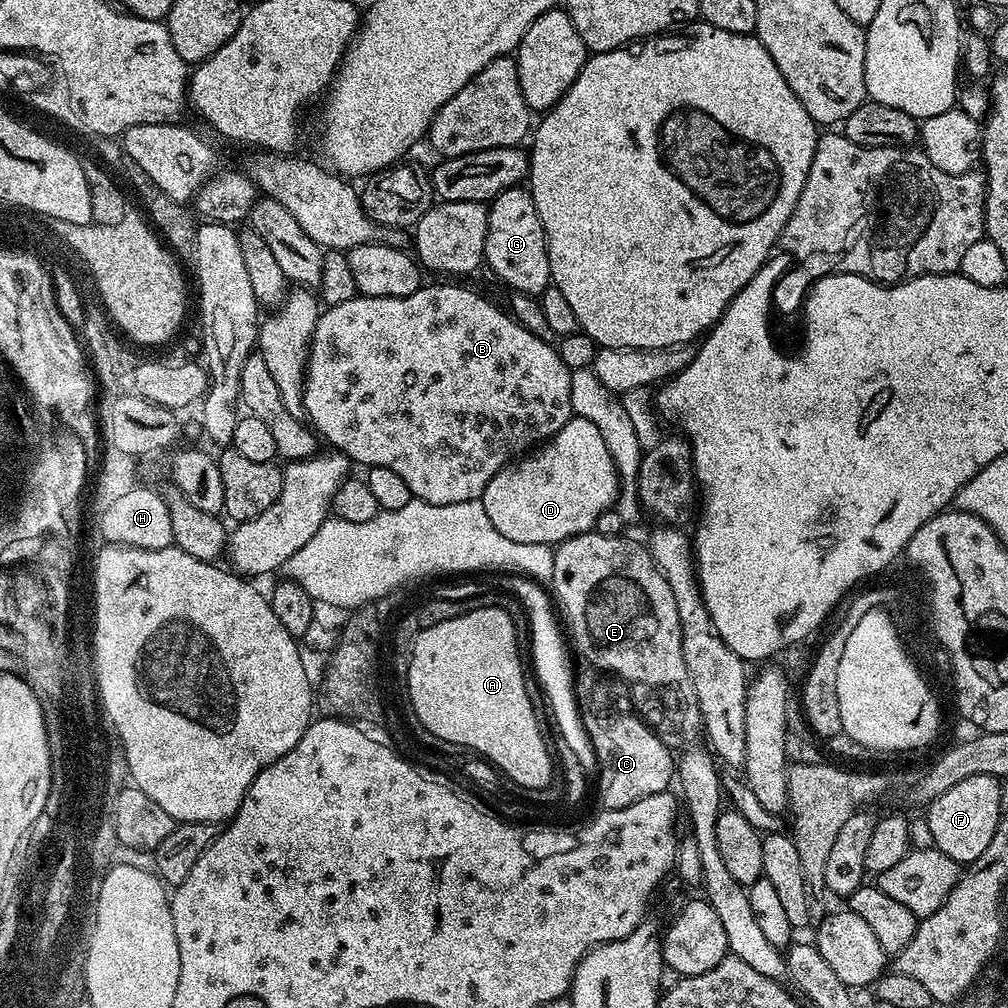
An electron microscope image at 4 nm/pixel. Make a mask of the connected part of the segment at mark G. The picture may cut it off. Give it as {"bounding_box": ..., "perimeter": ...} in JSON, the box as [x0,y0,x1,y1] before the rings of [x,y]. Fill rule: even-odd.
{"bounding_box":[484,186,550,298],"perimeter":[[[517,186],[502,190],[490,201],[488,225],[486,226],[484,260],[492,272],[504,284],[509,284],[513,293],[538,298],[550,287],[550,258],[544,227],[538,218],[534,198],[527,187]]]}

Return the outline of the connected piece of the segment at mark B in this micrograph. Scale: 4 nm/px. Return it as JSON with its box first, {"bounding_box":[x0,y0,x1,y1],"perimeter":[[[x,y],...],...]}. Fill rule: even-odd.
{"bounding_box":[304,284,573,506],"perimeter":[[[432,284],[422,286],[414,294],[409,296],[399,296],[398,298],[382,298],[381,296],[362,296],[356,295],[350,302],[342,302],[325,307],[320,313],[320,321],[316,327],[316,332],[312,335],[312,346],[308,354],[308,362],[304,374],[304,416],[310,421],[311,427],[315,429],[321,437],[324,436],[329,440],[331,447],[337,452],[342,452],[349,460],[364,464],[368,468],[377,468],[378,466],[386,466],[386,470],[394,470],[394,474],[399,474],[406,482],[406,486],[410,486],[413,497],[417,500],[425,500],[428,504],[434,506],[446,506],[447,504],[457,504],[458,502],[466,502],[467,500],[480,500],[483,491],[486,490],[487,483],[490,482],[496,474],[498,474],[505,465],[509,463],[517,454],[524,454],[529,451],[537,442],[544,442],[549,437],[553,437],[556,432],[562,430],[562,426],[566,426],[566,422],[573,417],[573,410],[570,402],[570,384],[572,373],[562,360],[557,349],[551,343],[543,341],[542,338],[536,337],[526,329],[505,309],[499,308],[496,304],[491,304],[486,297],[480,292],[475,292],[472,288],[463,288],[460,284]]]}

